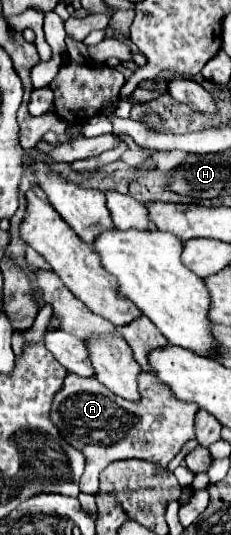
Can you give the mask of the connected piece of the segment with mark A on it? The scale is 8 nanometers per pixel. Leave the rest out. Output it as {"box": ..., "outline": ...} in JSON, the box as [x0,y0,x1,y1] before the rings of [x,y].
{"box":[51,372,199,494],"outline":[[[141,372],[139,376],[139,390],[141,402],[133,404],[117,398],[95,378],[77,378],[77,374],[69,374],[63,388],[57,392],[51,418],[61,430],[61,436],[87,458],[87,466],[81,476],[83,494],[97,494],[99,474],[115,460],[137,458],[167,468],[181,448],[189,440],[195,440],[195,414],[199,410],[195,402],[181,402],[173,396],[169,386],[147,372]]]}

